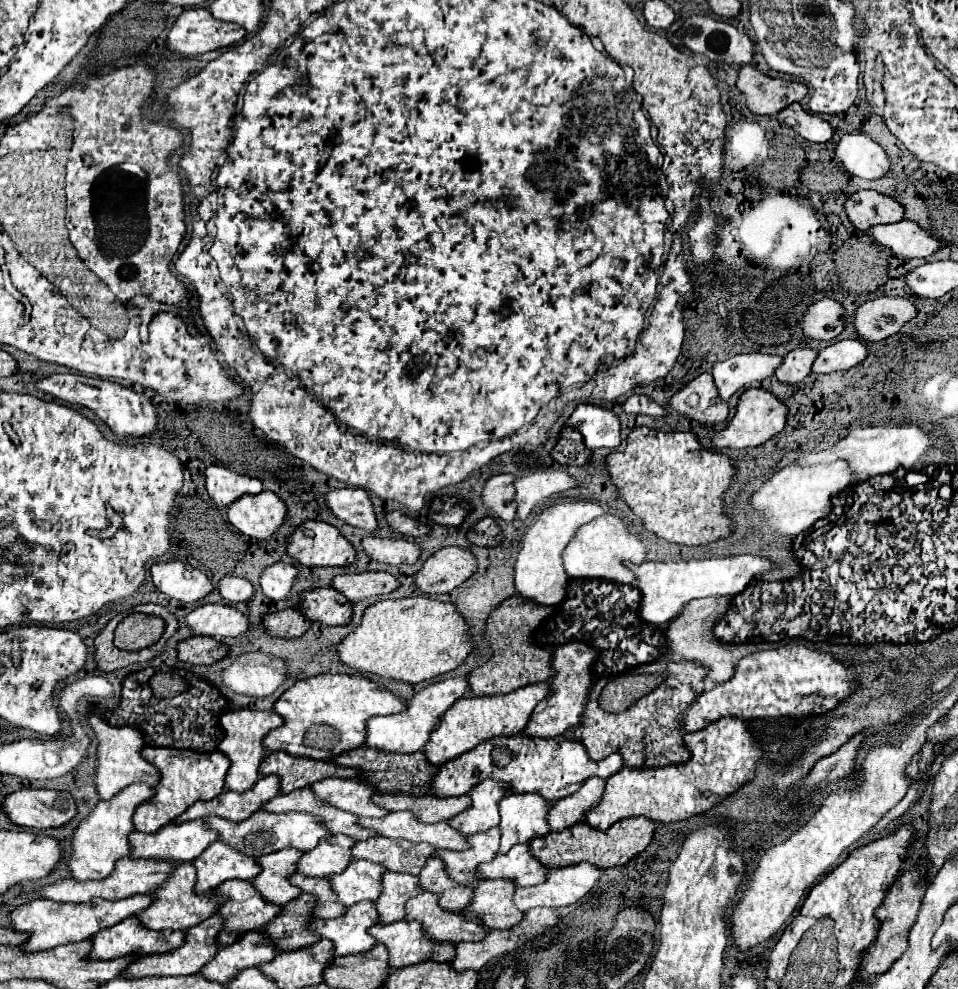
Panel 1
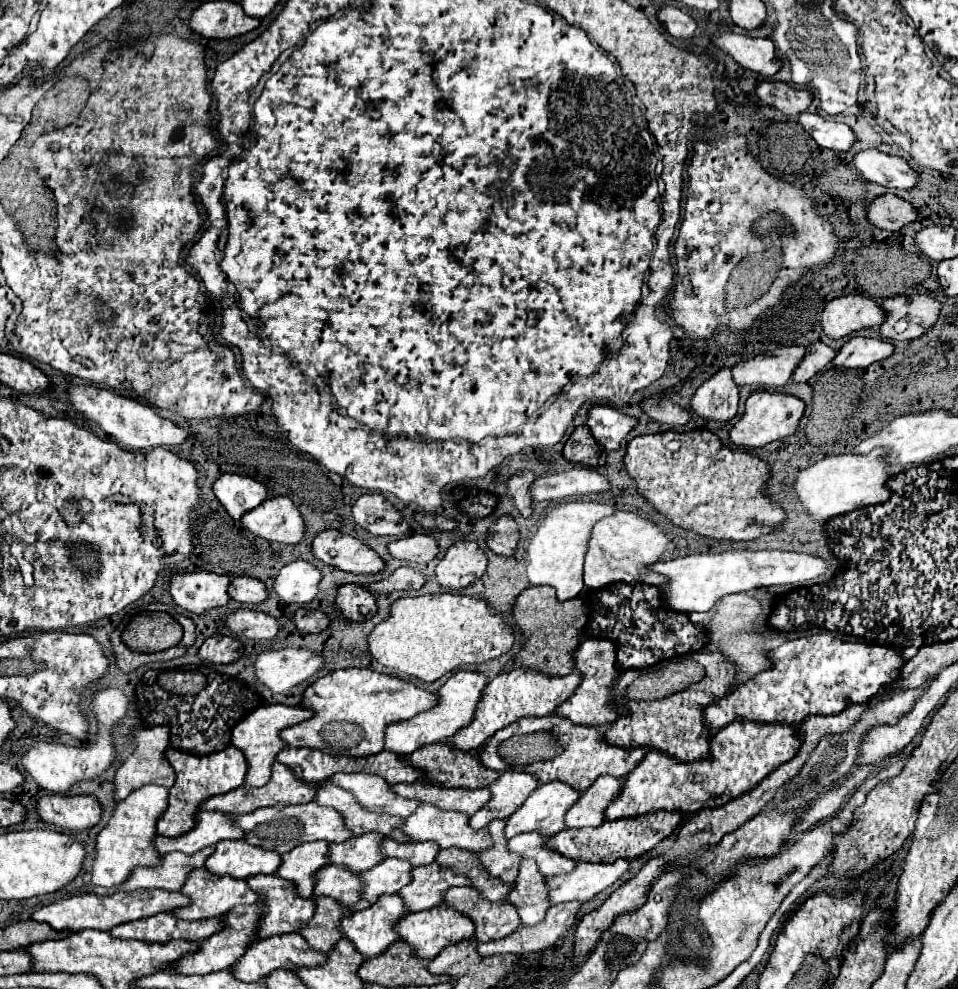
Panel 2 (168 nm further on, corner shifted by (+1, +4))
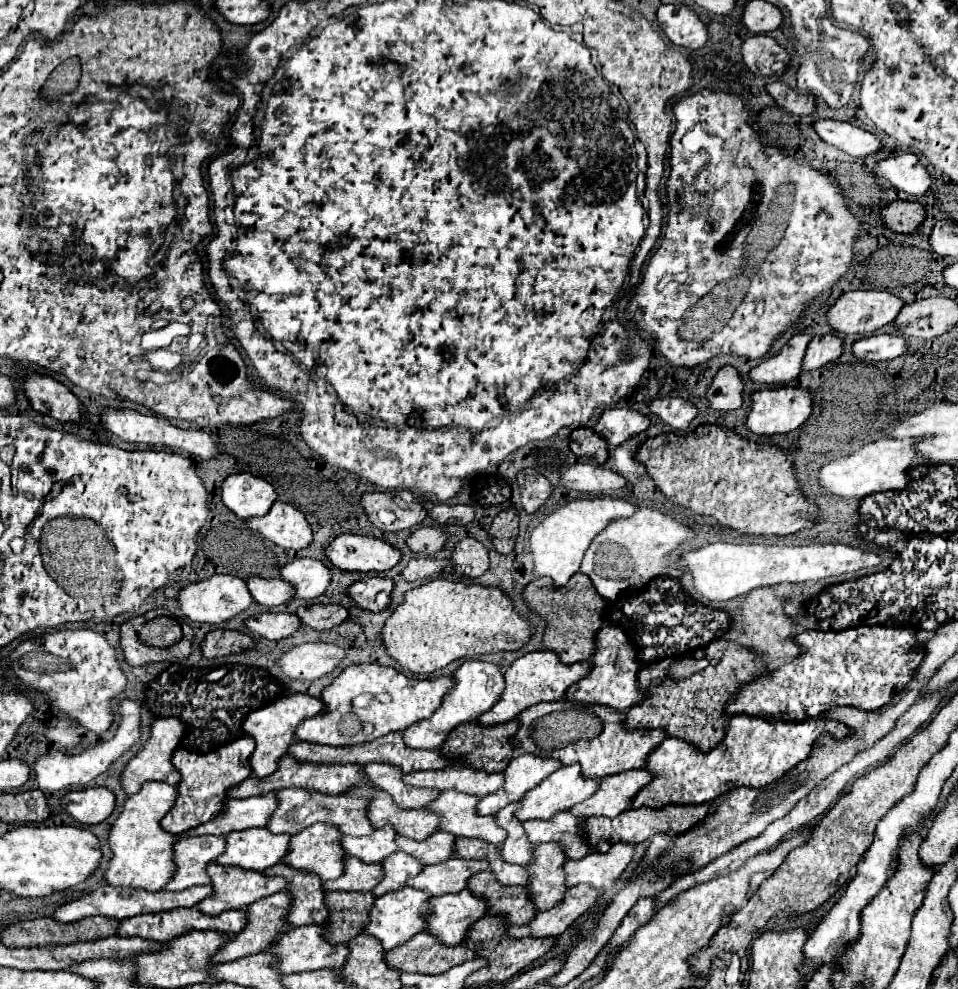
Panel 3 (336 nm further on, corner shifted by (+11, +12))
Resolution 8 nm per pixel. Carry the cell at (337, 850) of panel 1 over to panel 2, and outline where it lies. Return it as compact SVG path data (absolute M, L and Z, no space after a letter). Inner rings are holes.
M368 832L368 834L352 836L350 840L344 840L340 844L330 844L328 860L332 864L346 866L352 872L370 870L374 864L378 864L384 858L378 848L380 840L382 836Z

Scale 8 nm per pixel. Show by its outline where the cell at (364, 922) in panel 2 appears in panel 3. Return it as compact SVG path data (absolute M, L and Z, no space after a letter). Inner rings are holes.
M404 886L398 892L390 892L384 894L380 898L376 898L376 904L372 908L370 914L370 924L366 926L366 934L372 934L374 938L378 938L384 946L384 950L392 950L404 942L408 942L414 934L426 930L426 916L430 914L430 904L428 904L430 896L424 890L416 890L416 888L408 888Z

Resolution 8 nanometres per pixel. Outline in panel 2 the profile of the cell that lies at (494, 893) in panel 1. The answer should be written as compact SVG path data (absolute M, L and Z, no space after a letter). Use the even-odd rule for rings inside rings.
M522 860L518 878L512 884L506 902L514 904L524 926L534 926L550 908L546 878L538 872L534 860Z

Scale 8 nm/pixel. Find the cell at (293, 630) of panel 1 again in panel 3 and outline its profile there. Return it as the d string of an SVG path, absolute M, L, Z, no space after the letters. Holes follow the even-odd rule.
M312 604L312 606L302 606L298 608L298 618L314 628L314 630L330 630L336 628L338 624L342 624L342 620L350 618L350 610L344 606L336 606L336 604Z

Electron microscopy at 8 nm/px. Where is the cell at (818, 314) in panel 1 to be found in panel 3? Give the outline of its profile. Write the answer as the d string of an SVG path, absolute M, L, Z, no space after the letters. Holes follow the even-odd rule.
M846 292L828 312L828 322L836 332L870 336L878 328L892 324L904 300L890 292Z

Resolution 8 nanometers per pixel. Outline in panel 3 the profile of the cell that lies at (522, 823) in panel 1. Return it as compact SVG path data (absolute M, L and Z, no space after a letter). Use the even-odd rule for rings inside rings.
M580 764L562 766L552 776L548 776L538 788L526 792L520 800L520 808L516 816L526 820L548 820L556 812L568 810L586 798L590 798L598 790L598 780L586 778L580 772Z

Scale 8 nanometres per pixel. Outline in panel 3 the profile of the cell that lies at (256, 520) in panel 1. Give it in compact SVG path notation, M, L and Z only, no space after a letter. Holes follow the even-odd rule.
M280 500L274 502L266 516L250 518L246 524L286 550L302 550L312 542L312 530L304 514Z

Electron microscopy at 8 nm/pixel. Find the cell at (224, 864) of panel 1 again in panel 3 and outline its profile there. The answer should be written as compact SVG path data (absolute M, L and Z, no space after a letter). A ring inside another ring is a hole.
M268 828L232 832L226 836L226 852L218 858L218 864L244 864L242 868L264 872L288 854L290 838L288 834L272 834Z

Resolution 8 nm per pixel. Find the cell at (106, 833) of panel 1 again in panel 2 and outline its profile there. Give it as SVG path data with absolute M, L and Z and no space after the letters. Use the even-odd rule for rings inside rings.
M146 784L134 790L126 800L120 800L112 812L108 826L104 826L96 836L96 856L92 860L92 882L96 886L116 886L122 884L136 866L158 864L158 852L152 846L156 836L156 820L162 816L168 804L168 788Z

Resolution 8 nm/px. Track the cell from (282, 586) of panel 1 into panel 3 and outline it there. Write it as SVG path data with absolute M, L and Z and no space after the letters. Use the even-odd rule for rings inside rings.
M296 558L280 570L280 576L296 588L296 598L306 602L322 596L332 582L330 570L314 558Z

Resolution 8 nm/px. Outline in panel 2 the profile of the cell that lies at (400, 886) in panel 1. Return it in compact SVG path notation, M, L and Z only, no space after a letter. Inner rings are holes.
M428 864L412 870L412 880L404 888L400 888L400 896L408 912L418 912L438 906L446 888L466 884L470 884L468 878L452 874L450 870L440 870L436 864Z

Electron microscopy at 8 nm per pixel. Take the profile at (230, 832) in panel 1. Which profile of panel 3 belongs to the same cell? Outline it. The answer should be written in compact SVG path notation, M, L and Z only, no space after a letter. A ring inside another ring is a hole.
M286 788L278 790L276 798L280 800L278 810L268 822L268 830L274 834L296 834L310 824L324 822L324 824L334 824L340 828L344 834L352 836L368 836L374 832L370 820L368 820L368 800L360 800L360 796L344 796L344 794L324 794L324 792L312 792L304 788Z

